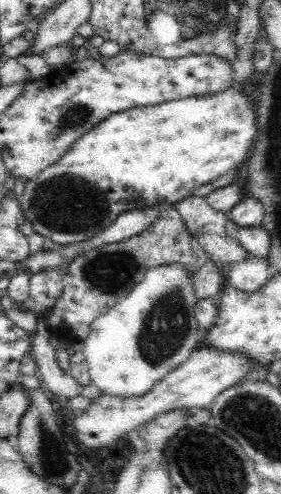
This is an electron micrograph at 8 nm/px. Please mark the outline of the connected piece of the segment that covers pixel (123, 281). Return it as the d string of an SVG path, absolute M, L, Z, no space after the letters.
M172 204L167 207L141 233L123 241L105 242L83 250L58 267L63 287L51 307L42 313L46 326L55 338L69 343L85 339L91 322L107 313L120 297L127 295L151 268L180 265L188 277L195 277L208 255L199 242L184 226L181 216Z

